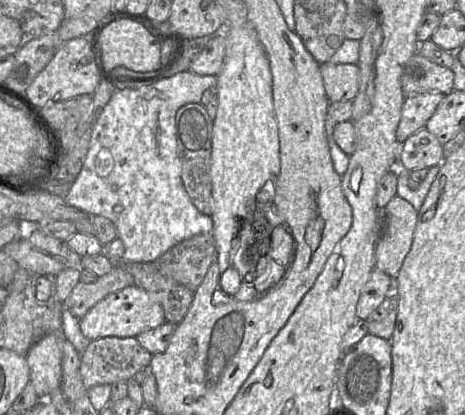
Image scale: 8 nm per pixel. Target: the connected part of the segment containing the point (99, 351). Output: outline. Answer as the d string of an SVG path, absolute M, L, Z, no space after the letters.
M104 337L90 342L80 355L80 374L87 390L97 385L128 381L141 369L148 368L152 354L144 349L136 337Z

